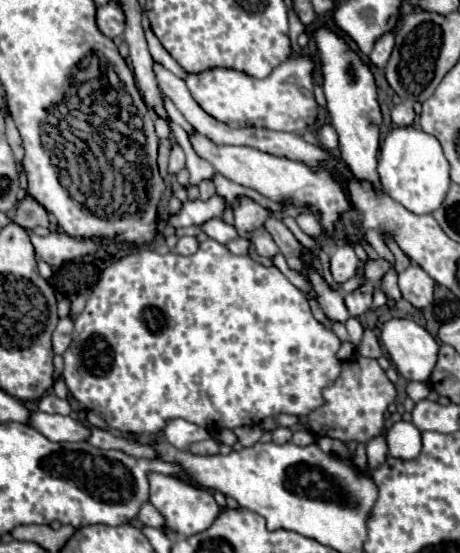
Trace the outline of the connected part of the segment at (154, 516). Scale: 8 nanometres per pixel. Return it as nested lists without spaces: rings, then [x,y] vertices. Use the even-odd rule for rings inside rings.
[[[144,504],[144,506],[142,506],[142,510],[140,510],[140,514],[138,514],[138,520],[142,520],[146,526],[164,530],[164,516],[162,516],[152,504]]]

